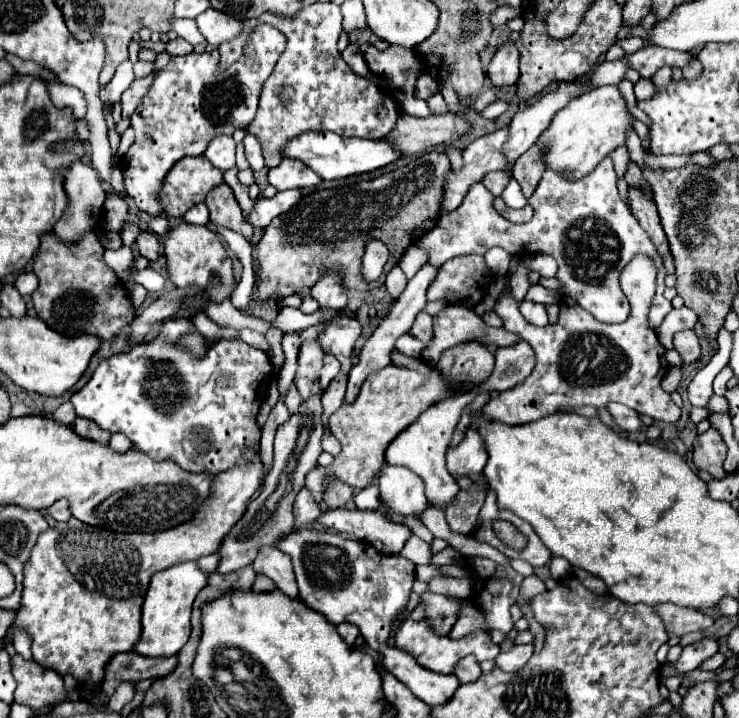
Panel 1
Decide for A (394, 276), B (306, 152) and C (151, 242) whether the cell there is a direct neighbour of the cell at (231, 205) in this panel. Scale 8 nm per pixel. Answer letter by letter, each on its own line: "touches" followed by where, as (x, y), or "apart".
A: apart
B: apart
C: apart

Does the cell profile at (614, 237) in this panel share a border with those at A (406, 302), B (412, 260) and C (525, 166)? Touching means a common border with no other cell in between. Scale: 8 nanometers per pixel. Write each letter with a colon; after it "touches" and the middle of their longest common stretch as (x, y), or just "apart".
A: touches (434, 264)
B: touches (426, 250)
C: touches (537, 184)

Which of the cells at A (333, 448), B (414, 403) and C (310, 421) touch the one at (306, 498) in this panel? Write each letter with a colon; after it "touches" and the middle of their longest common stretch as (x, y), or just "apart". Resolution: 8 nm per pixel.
A: apart
B: touches (311, 494)
C: touches (292, 508)

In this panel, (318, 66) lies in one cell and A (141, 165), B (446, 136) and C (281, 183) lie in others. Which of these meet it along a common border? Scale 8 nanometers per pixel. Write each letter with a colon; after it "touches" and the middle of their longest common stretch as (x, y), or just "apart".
A: touches (241, 54)
B: touches (395, 125)
C: touches (277, 165)

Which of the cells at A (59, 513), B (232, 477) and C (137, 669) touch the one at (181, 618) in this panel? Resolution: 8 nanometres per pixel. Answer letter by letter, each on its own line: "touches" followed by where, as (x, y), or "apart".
A: apart
B: touches (146, 593)
C: touches (154, 657)

